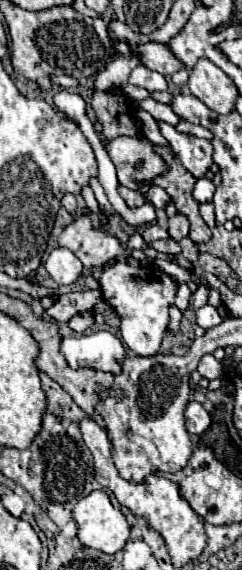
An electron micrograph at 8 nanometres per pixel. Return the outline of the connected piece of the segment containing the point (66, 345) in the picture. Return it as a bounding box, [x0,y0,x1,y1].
[61,332,125,372]

